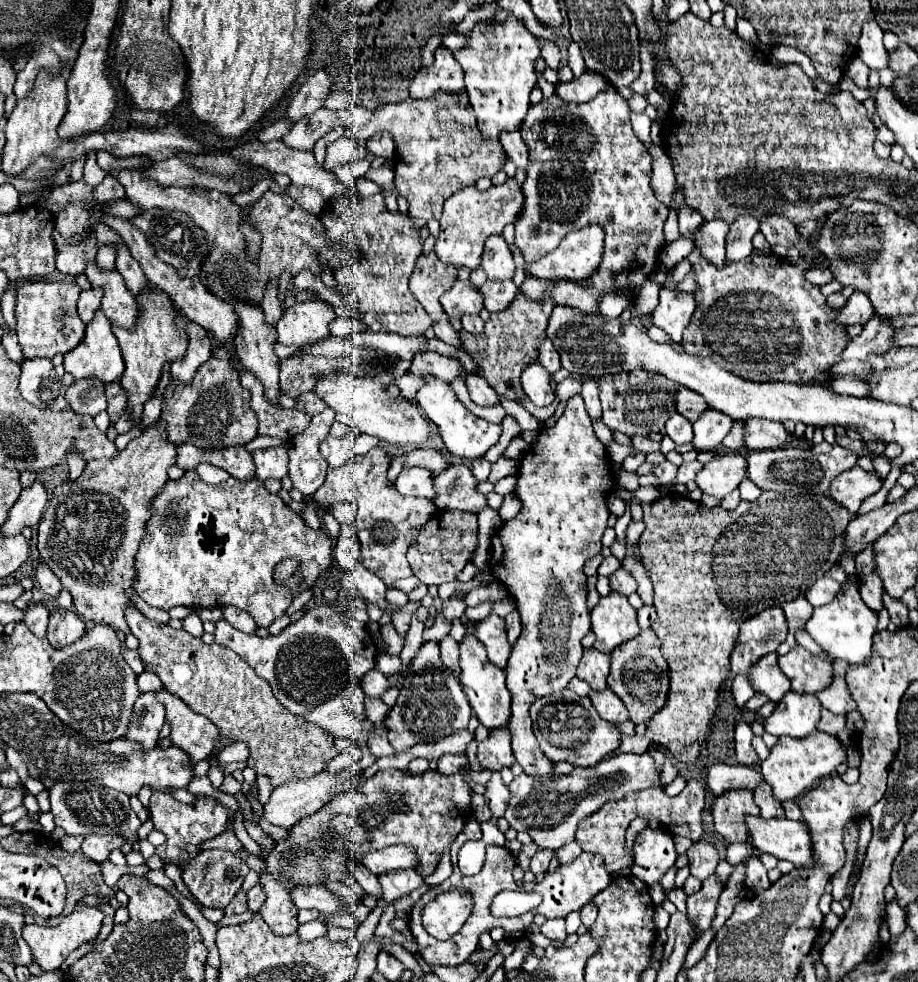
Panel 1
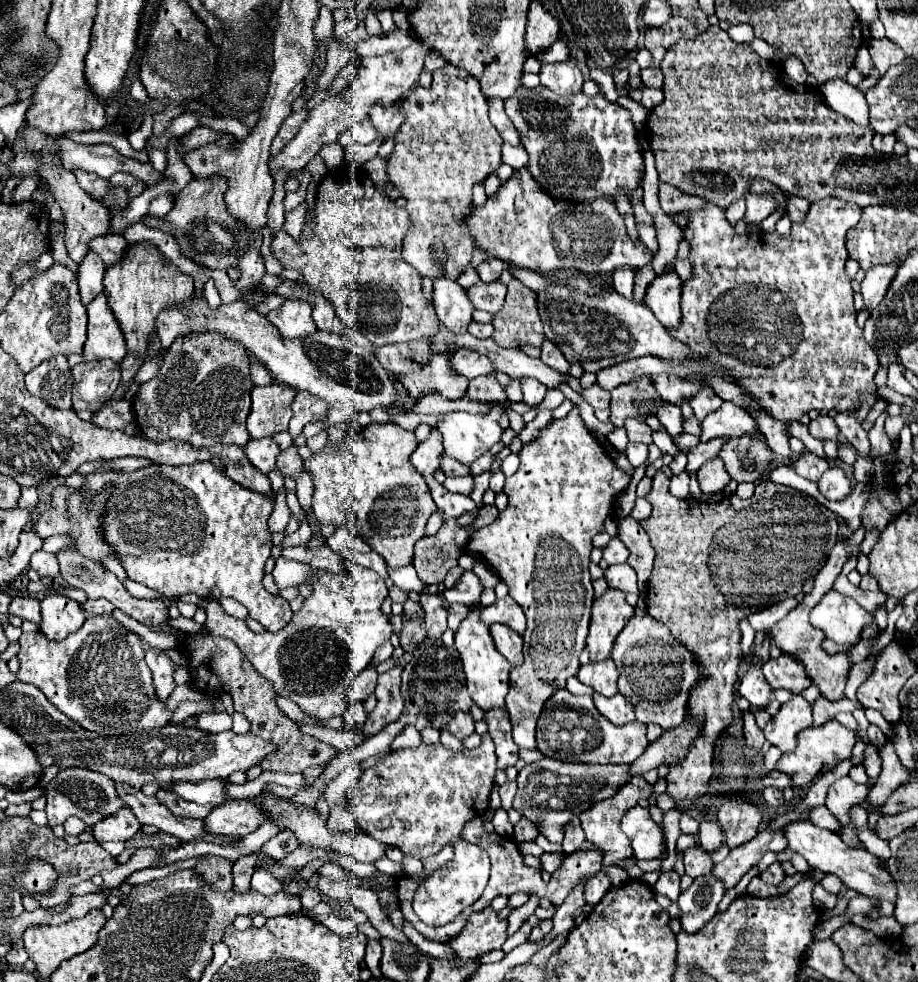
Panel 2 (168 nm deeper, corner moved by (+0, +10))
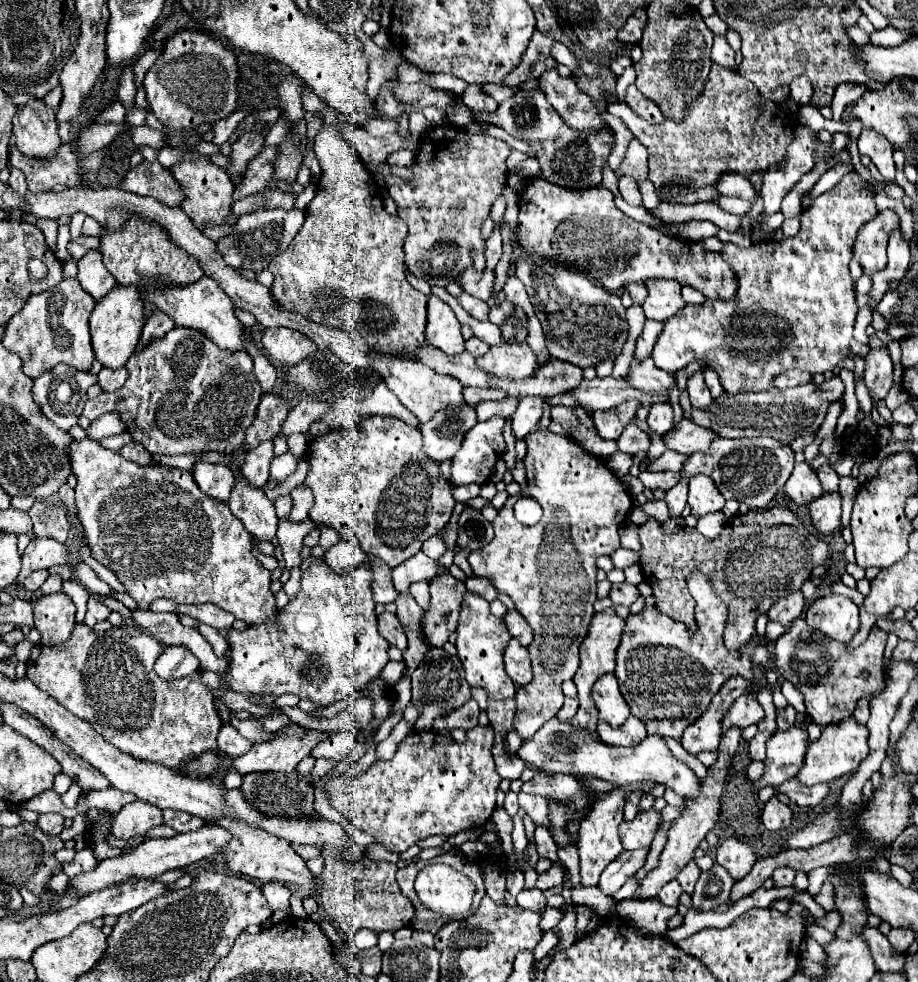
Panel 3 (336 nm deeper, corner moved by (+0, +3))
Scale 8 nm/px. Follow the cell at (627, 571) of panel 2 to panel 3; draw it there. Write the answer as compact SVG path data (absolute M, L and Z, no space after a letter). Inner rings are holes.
M625 582L625 584L615 584L615 586L611 588L609 598L611 598L613 604L631 606L631 604L639 598L639 590L637 590L633 584L629 584L629 582Z

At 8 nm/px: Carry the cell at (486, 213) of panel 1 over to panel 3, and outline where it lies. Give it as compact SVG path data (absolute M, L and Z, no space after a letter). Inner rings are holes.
M543 178L529 180L521 194L517 234L521 250L545 254L575 272L585 272L609 292L647 278L673 278L679 284L697 288L707 298L719 300L731 300L737 292L733 268L719 260L719 254L705 250L703 240L683 244L669 230L627 218L615 208L613 194L603 186L577 192L549 184Z

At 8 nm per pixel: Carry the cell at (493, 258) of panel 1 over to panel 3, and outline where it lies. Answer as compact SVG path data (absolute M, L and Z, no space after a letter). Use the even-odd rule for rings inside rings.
M473 266L465 268L465 272L461 272L461 276L457 276L455 280L463 292L479 298L479 300L487 300L491 290L493 290L493 284L495 284L495 274L491 270L475 270Z

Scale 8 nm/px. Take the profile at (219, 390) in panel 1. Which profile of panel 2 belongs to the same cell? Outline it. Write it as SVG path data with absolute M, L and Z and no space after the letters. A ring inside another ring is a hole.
M195 333L195 335L187 335L187 337L177 337L173 341L173 345L163 353L163 367L161 367L161 371L159 371L159 375L155 379L151 379L151 381L147 381L147 383L143 383L139 387L139 393L137 393L135 401L133 401L133 413L135 413L135 421L137 421L139 429L141 429L141 433L147 435L153 441L181 439L181 441L191 443L193 447L211 447L211 445L217 445L217 443L225 443L225 445L235 443L235 445L243 447L251 439L251 435L249 435L249 431L245 427L245 419L247 419L249 409L251 409L251 397L249 397L251 389L253 389L253 381L249 377L249 355L247 355L247 349L243 345L237 345L237 341L229 341L221 333Z

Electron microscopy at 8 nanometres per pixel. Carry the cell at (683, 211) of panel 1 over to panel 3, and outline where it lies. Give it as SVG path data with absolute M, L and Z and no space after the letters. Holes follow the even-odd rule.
M853 172L845 174L833 190L813 200L811 208L801 216L801 230L795 238L781 242L757 242L751 244L751 248L725 244L721 256L731 264L739 278L735 298L729 302L707 300L703 306L685 304L673 320L665 322L665 330L651 352L655 366L675 376L675 372L685 368L691 360L707 360L709 368L721 376L721 386L729 394L739 394L773 388L773 376L791 366L821 370L823 364L833 366L849 356L849 342L853 340L853 324L859 310L849 274L849 260L853 256L851 248L857 232L873 220L875 214L877 208L869 182ZM773 356L777 356L775 366L771 366Z

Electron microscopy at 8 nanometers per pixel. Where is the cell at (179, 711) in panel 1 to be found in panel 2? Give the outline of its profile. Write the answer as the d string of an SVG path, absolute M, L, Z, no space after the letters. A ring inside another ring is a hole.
M221 711L221 713L197 713L195 715L195 729L201 729L205 733L221 733L231 729L231 717Z

